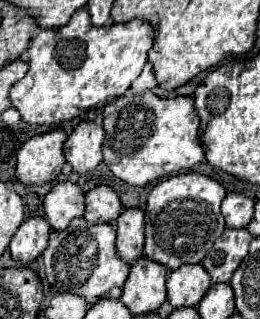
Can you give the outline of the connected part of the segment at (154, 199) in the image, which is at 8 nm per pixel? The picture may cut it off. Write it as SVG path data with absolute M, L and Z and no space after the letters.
M183 173L159 181L151 189L145 207L145 257L169 271L199 263L225 229L225 219L219 211L225 195L227 191L215 179L199 173Z

